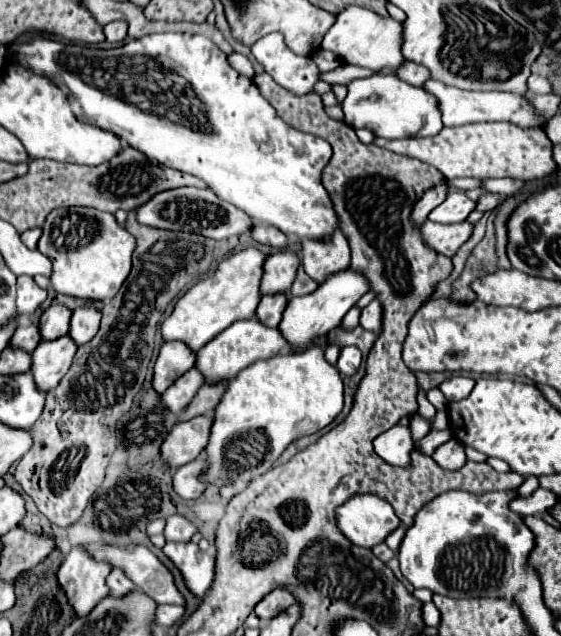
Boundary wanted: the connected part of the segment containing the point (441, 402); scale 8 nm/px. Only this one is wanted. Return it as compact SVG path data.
M438 387L429 390L427 392L427 398L433 405L435 405L436 409L447 410L447 400Z

